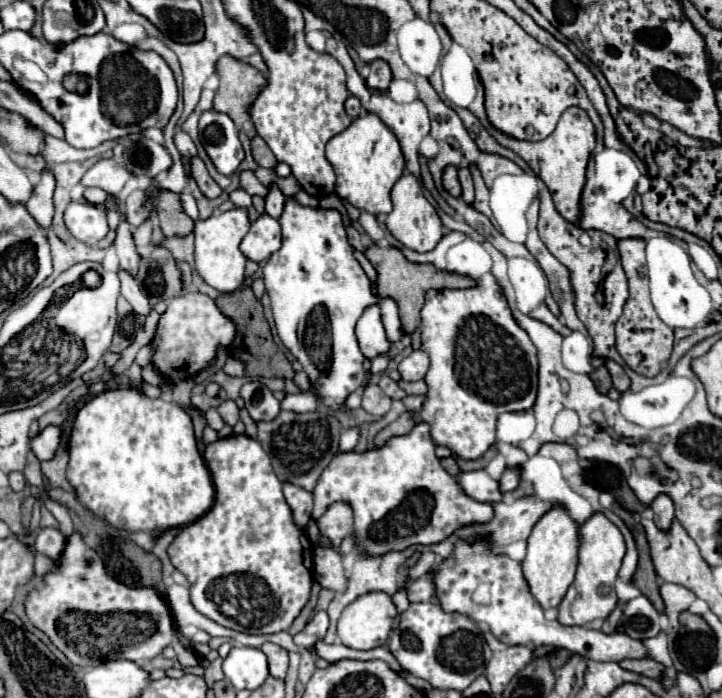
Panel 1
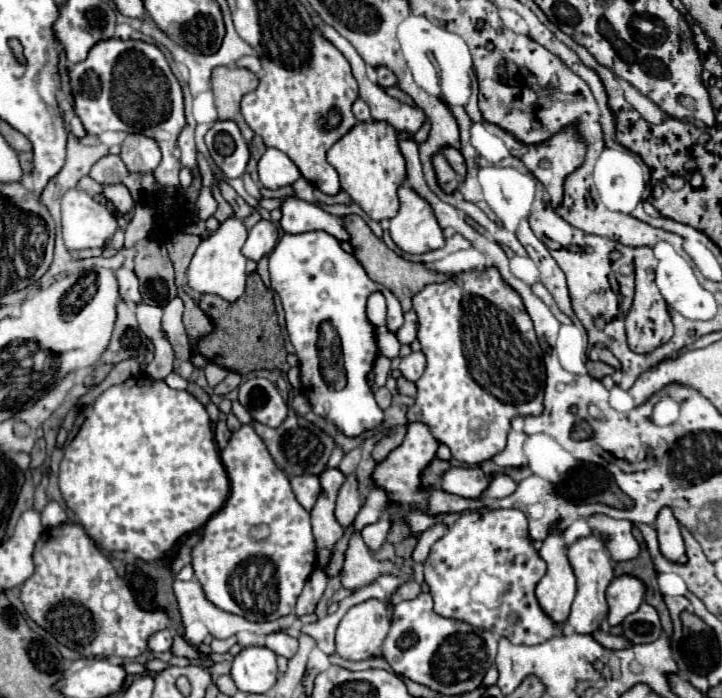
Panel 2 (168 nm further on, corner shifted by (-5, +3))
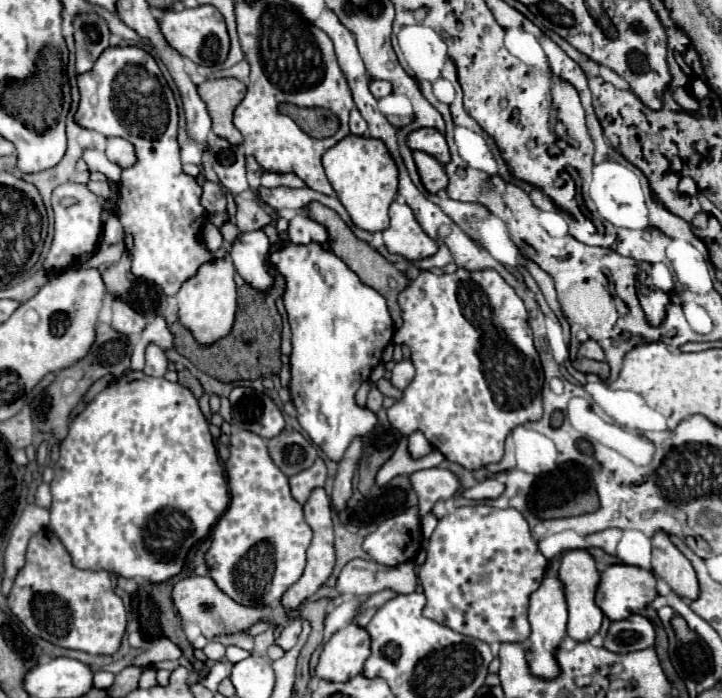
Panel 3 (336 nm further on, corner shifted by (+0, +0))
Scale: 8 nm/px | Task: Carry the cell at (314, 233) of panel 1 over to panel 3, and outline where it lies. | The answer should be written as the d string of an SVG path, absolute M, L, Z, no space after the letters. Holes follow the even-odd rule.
M287 241L287 245L271 255L271 265L279 269L279 273L287 281L287 291L283 295L283 303L289 315L291 325L291 341L293 341L293 353L291 353L291 401L297 409L297 421L303 427L303 431L309 435L309 439L323 449L323 453L331 461L341 461L345 449L355 437L363 437L373 431L377 417L369 409L361 409L355 403L355 393L363 381L369 379L369 373L375 365L381 363L383 349L393 339L395 327L391 323L391 315L387 311L387 303L381 293L377 293L373 287L359 281L359 277L345 267L337 255L331 251L325 251L319 243L309 245L295 245Z

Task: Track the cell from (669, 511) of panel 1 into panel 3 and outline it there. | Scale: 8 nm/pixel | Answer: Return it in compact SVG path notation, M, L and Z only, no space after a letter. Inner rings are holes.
M657 531L651 537L651 567L653 573L667 581L667 585L685 601L693 601L699 595L699 585L689 559L669 541L669 535Z

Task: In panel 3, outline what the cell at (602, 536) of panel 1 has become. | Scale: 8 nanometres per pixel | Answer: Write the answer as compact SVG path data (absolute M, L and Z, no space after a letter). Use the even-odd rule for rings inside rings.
M587 549L567 551L561 559L557 575L559 575L559 581L563 585L565 601L567 601L567 607L569 607L567 635L575 641L589 641L601 629L601 621L603 621L603 613L595 605L595 589L597 589L597 583L599 583L599 569L595 565L595 559L591 557L591 553Z

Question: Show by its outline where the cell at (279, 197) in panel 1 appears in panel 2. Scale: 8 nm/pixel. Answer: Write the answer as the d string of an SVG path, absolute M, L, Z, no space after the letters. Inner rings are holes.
M286 198L280 206L280 212L280 226L288 234L324 230L342 242L350 240L350 234L340 224L340 220L336 216L330 216L328 212L322 212L322 208L318 208L316 204L308 204L300 198Z

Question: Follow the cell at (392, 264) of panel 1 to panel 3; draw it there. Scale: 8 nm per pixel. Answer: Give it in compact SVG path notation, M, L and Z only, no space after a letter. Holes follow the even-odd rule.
M313 201L313 203L309 203L309 205L305 207L305 211L307 211L307 215L309 215L313 221L321 223L321 225L327 229L331 251L333 251L333 253L335 253L335 255L337 255L337 257L339 257L339 259L341 259L353 273L357 273L359 279L365 279L365 281L363 281L365 285L373 287L375 291L379 291L379 293L387 299L387 307L389 307L389 313L391 313L391 317L393 317L393 323L395 323L395 327L399 327L399 325L403 323L403 319L401 319L401 311L399 311L399 303L397 303L397 295L409 285L407 277L405 277L401 271L397 271L391 263L387 263L385 257L379 255L369 243L359 241L359 239L351 233L351 229L341 221L341 217L339 217L333 209L329 209L329 207L325 207L325 205Z

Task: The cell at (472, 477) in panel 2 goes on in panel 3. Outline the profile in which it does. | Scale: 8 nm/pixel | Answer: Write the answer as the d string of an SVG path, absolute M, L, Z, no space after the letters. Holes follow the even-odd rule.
M441 467L415 471L409 475L409 483L419 497L421 515L429 513L439 499L445 499L445 501L453 499L453 495L459 489L457 477L449 469L441 469Z

